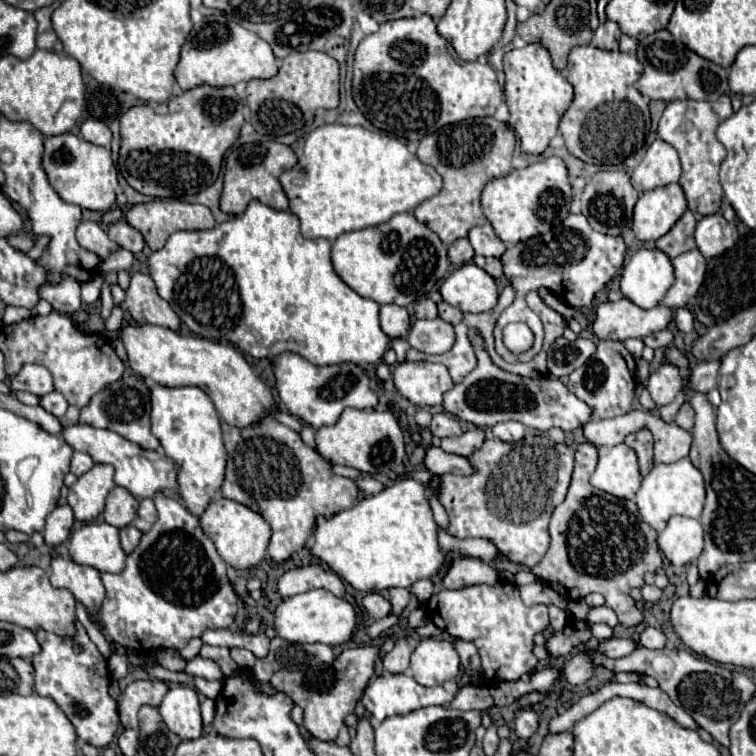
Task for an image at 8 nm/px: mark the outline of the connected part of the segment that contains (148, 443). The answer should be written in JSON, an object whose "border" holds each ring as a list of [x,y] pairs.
{"border":[[[125,373],[117,383],[109,385],[103,391],[99,391],[91,399],[91,403],[81,409],[81,419],[79,421],[81,423],[87,423],[87,425],[93,425],[93,427],[101,427],[101,429],[111,429],[111,431],[123,435],[125,439],[141,445],[143,449],[159,451],[161,443],[151,433],[151,427],[149,427],[149,411],[151,411],[149,387],[145,385],[143,379],[135,377],[133,373]]]}

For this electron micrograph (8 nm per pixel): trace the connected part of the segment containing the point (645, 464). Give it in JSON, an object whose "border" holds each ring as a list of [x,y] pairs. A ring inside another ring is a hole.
{"border":[[[639,429],[625,437],[625,443],[635,449],[639,457],[639,469],[643,475],[647,475],[653,467],[653,437],[649,429]]]}

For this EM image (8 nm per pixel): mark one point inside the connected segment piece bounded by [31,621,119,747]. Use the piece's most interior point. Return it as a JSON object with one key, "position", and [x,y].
{"position":[77,680]}

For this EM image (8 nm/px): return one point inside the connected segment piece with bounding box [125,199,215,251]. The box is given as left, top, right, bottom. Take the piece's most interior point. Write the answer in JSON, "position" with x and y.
{"position":[157,219]}

